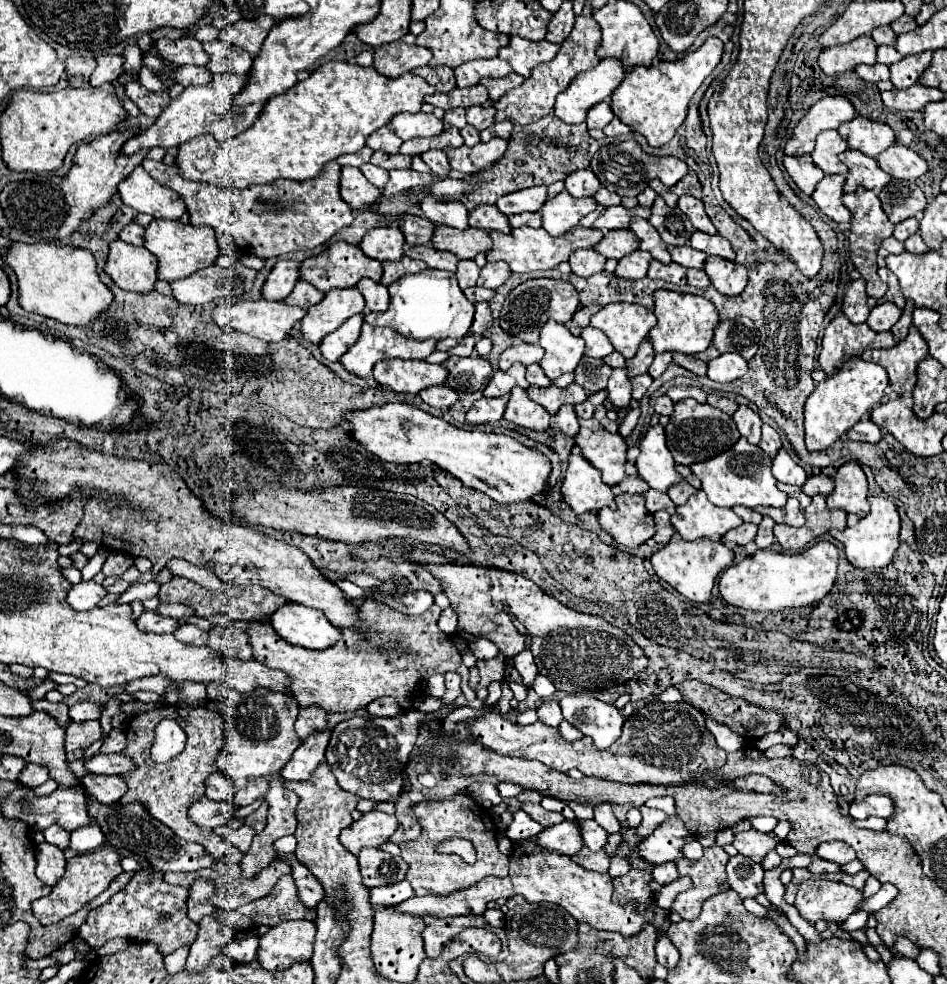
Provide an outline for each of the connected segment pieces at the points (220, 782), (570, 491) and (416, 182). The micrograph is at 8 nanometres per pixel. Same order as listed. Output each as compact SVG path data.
M215 770L205 780L205 796L209 800L231 800L232 803L233 794L235 794L235 787L229 782L229 778L225 778L225 774L221 774L219 770Z
M579 452L569 456L569 468L561 484L561 492L575 514L599 512L603 506L615 506L611 488L601 480L601 470L597 470Z
M389 170L389 182L385 186L385 196L407 192L415 186L429 186L433 182L431 174L421 174L415 170Z

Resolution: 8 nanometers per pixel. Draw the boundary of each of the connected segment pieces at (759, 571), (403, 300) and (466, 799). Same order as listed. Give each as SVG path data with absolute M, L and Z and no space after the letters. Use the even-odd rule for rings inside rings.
M817 542L809 550L781 554L773 550L757 550L743 562L729 566L719 578L719 592L725 602L745 610L779 612L785 608L805 608L831 592L837 580L839 550L831 542Z
M427 268L425 272L409 274L389 286L389 296L391 296L389 308L385 312L369 312L365 316L365 322L373 326L391 328L413 340L429 340L429 338L443 340L449 336L461 340L473 324L475 308L465 298L453 272Z
M467 792L455 794L445 800L423 800L417 802L413 808L415 818L421 824L421 836L401 844L401 856L407 862L407 880L413 886L417 896L425 894L449 894L453 890L471 888L477 882L481 882L487 876L499 876L505 878L509 874L509 856L501 854L497 850L495 840L495 824L489 818L487 810L481 808L475 798L471 798ZM449 838L465 838L469 840L477 850L477 862L467 864L457 854L441 854L437 852L437 846L443 844Z

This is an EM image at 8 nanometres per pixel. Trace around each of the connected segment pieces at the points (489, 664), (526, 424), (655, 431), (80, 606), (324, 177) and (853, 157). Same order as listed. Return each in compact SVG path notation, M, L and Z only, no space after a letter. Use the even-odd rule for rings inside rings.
M499 654L497 658L491 660L479 660L477 668L479 668L479 682L475 686L475 694L479 700L485 700L487 696L487 686L493 680L503 680L503 670L505 670L505 656Z
M515 388L511 392L511 398L507 402L507 410L505 410L505 418L517 426L535 430L535 432L545 432L551 426L551 416L549 412L533 402L527 394L527 390L523 388Z
M661 424L651 426L639 442L639 458L635 460L639 476L659 492L667 492L671 484L681 482L681 474L675 470L675 460L665 442L665 430Z
M89 580L89 582L75 584L69 590L67 602L75 610L91 610L91 608L95 608L105 598L105 594L107 594L107 590L101 584L97 584L95 580Z
M143 160L141 166L149 172L151 178L155 178L155 182L175 190L185 200L193 226L211 226L215 230L221 253L224 250L229 252L229 244L225 239L229 237L233 237L241 252L259 256L263 260L297 250L309 250L325 244L337 230L353 222L351 206L345 204L343 198L339 198L341 166L335 160L323 168L325 172L321 172L319 178L303 182L275 180L271 184L247 186L243 190L229 190L207 182L187 180L179 174L177 166L167 166L155 160ZM305 196L311 196L311 202ZM303 200L307 204L305 210L295 210L295 204Z
M845 150L841 154L841 162L849 168L847 182L843 186L845 192L855 192L859 186L867 190L881 190L891 180L891 176L879 168L877 160L865 156L863 152Z

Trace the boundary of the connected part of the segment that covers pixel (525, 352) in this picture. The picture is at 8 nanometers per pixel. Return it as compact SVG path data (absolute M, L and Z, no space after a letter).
M519 342L519 344L509 346L501 354L499 368L501 370L507 370L513 362L521 362L521 364L527 364L529 366L529 364L541 362L541 358L543 358L543 350L541 350L539 344L523 344L523 342Z

